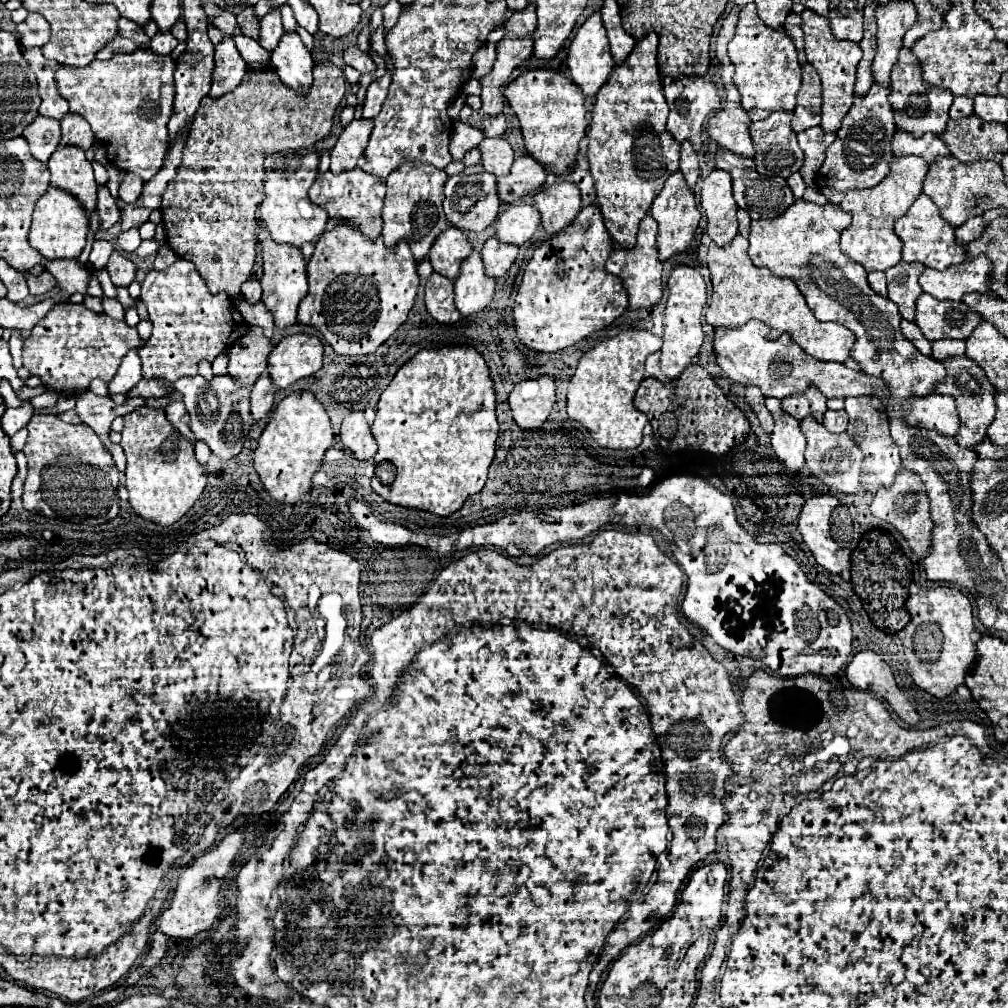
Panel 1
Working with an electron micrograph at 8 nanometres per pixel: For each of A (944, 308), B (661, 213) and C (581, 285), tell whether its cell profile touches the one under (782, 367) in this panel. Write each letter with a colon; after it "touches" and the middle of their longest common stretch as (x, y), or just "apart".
A: apart
B: apart
C: apart

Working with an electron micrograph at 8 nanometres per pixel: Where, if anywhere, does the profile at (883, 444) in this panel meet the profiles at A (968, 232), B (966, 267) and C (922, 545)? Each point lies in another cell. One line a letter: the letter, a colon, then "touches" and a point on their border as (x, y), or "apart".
A: apart
B: apart
C: touches (894, 480)

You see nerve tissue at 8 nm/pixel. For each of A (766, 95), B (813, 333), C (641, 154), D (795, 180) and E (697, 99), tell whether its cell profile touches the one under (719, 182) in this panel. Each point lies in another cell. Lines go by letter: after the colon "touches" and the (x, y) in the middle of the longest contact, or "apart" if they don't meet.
A: apart
B: touches (725, 244)
C: apart
D: apart
E: apart

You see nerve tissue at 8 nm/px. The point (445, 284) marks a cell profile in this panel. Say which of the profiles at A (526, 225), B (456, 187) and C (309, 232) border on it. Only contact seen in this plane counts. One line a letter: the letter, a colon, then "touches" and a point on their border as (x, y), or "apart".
A: apart
B: apart
C: apart

